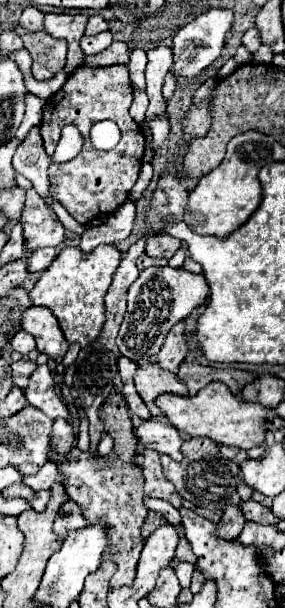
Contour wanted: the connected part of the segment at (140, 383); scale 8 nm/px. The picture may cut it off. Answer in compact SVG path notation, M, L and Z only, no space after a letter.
M148 363L148 365L138 367L138 371L134 375L134 385L136 385L138 395L144 399L146 407L150 409L154 419L158 419L158 407L156 407L154 399L160 393L172 393L182 396L189 394L187 387L184 387L178 381L176 374L162 369L158 363Z

